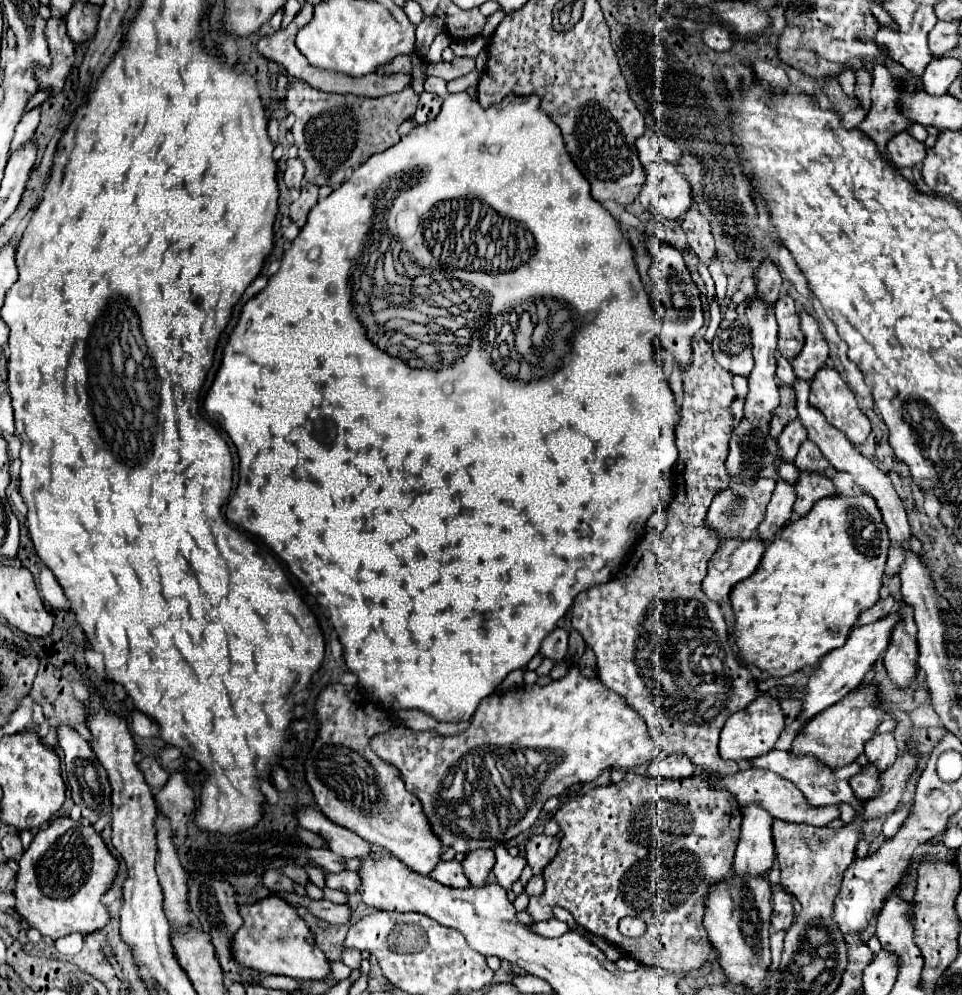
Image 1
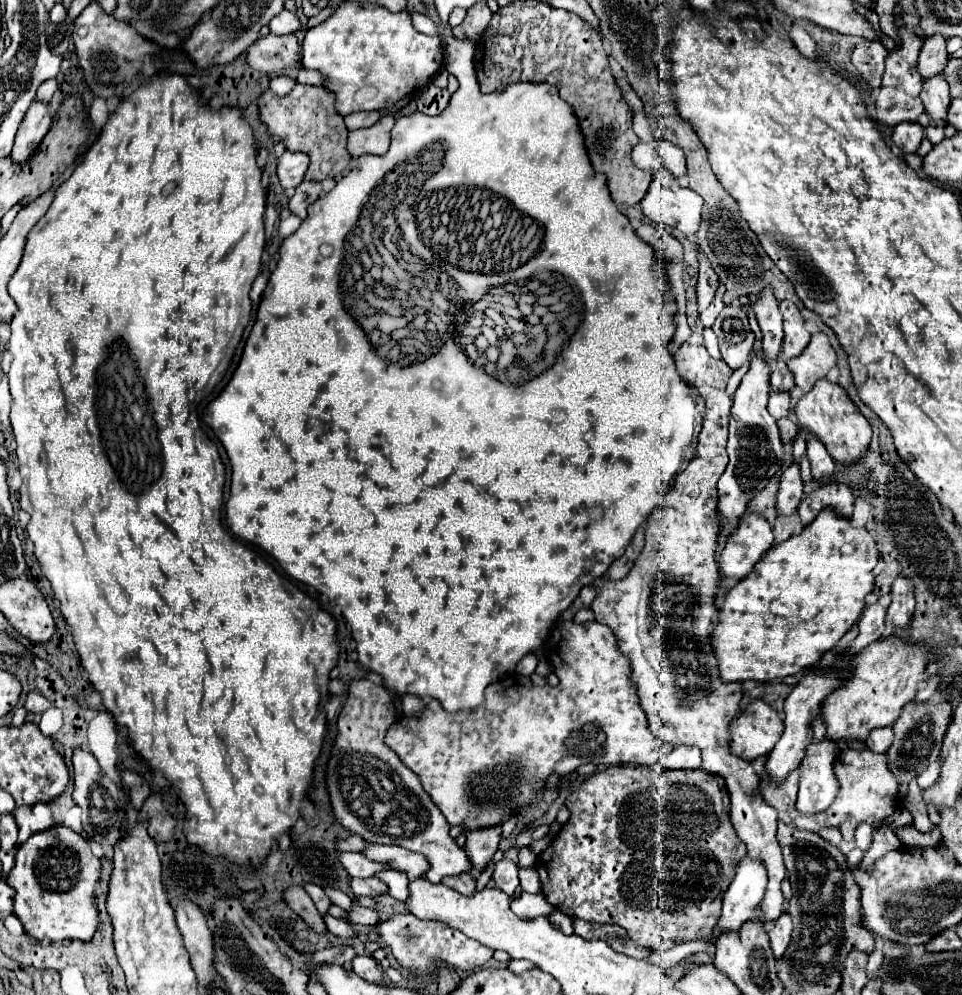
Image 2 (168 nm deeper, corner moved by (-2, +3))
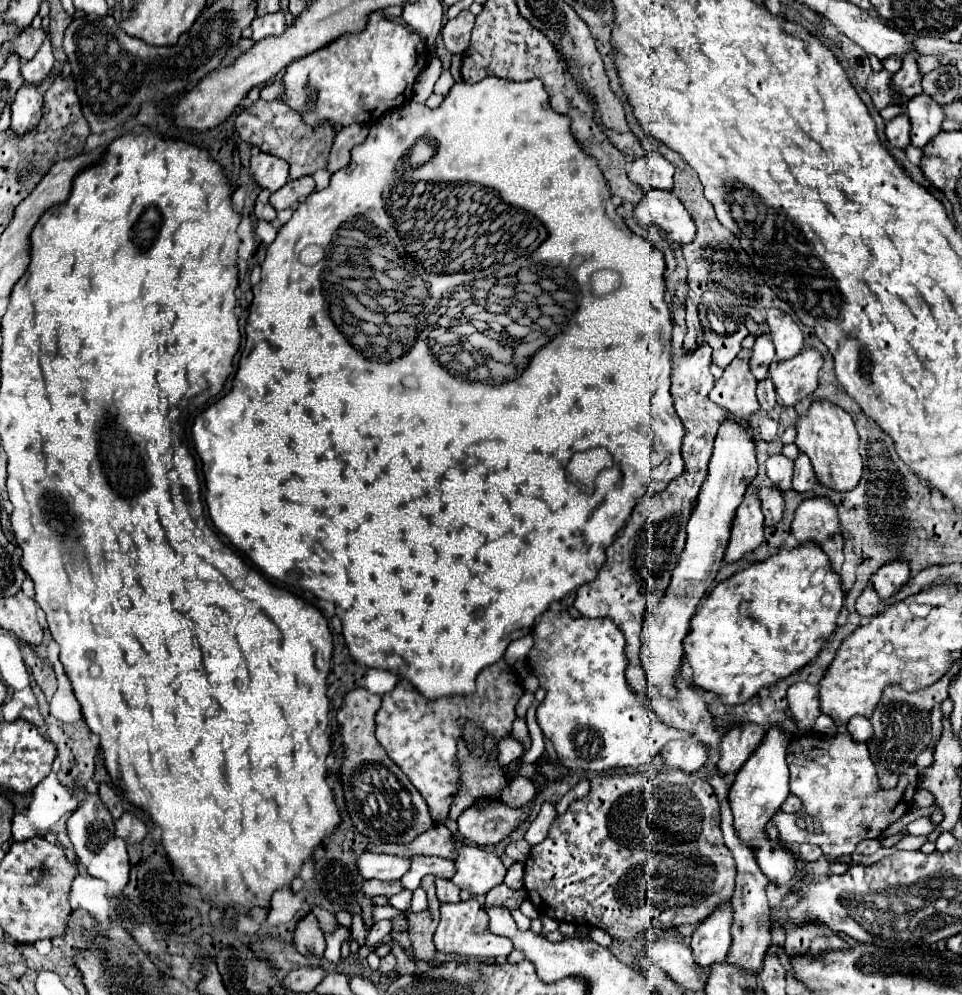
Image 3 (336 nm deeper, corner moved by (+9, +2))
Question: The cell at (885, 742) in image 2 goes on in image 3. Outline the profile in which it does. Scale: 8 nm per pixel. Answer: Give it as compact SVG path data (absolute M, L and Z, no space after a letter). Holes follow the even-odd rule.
M854 716L850 722L848 722L848 732L854 736L854 740L858 742L868 742L870 736L872 736L872 724L868 718L864 716Z

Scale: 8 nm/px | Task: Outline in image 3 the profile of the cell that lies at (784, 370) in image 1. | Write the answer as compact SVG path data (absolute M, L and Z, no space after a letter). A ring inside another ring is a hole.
M770 378L768 380L762 380L758 384L756 394L758 394L758 402L760 402L760 408L762 410L766 410L766 412L774 410L774 406L776 406L776 388L774 388L774 384L772 384Z

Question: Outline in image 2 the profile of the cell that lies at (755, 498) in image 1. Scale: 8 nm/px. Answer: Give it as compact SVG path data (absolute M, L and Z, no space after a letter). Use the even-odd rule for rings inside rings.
M771 479L767 483L767 487L757 497L753 497L749 501L749 507L747 507L749 513L765 515L765 519L769 519L771 525L775 523L775 495L777 495L777 487L779 487L779 483L775 479Z

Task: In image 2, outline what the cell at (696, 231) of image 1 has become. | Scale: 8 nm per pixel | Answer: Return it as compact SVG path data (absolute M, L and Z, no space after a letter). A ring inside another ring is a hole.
M699 253L699 281L697 281L697 305L699 305L699 311L705 311L711 301L713 301L713 293L715 293L715 287L719 283L719 277L717 273L713 271L713 267L709 267L709 259L705 259L705 255Z

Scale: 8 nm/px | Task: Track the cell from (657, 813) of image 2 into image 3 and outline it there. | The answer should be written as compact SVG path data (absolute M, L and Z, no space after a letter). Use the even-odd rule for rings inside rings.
M660 770L660 772L636 772L636 774L614 774L614 776L596 776L590 780L590 794L582 800L576 800L568 806L568 810L552 822L548 836L544 842L534 846L530 850L528 860L524 862L526 874L524 874L524 888L528 892L530 902L536 906L536 910L542 916L550 916L558 922L570 922L574 926L594 926L606 930L612 938L620 942L636 942L640 940L648 930L652 928L670 928L670 926L682 926L682 924L700 924L718 904L730 902L734 892L734 858L730 856L728 848L722 844L722 832L720 832L720 806L718 798L712 790L712 786L694 774L680 772L680 770Z

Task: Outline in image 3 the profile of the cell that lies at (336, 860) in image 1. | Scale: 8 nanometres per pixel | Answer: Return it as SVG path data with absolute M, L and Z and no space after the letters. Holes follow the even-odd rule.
M364 852L358 858L358 870L364 878L376 880L398 880L410 870L410 858L390 856L390 854L374 854Z

